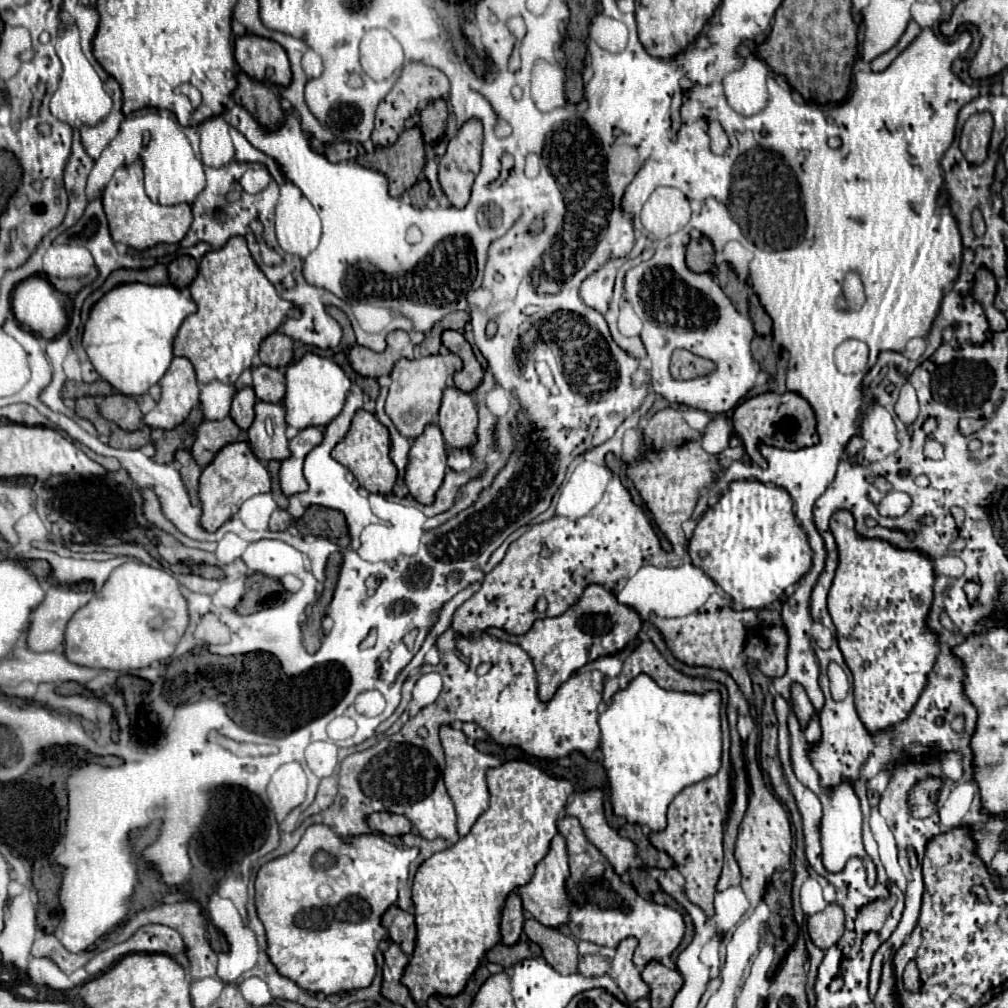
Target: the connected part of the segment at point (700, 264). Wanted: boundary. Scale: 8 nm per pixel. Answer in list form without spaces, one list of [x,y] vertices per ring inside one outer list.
[[[701,236],[699,240],[691,240],[687,246],[687,268],[697,274],[711,272],[713,256],[713,244],[705,236]]]

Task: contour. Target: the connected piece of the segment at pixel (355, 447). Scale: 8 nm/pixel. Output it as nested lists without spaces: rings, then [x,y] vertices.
[[[359,410],[351,422],[351,430],[347,436],[333,448],[331,456],[341,462],[345,468],[349,468],[359,482],[361,488],[373,492],[373,494],[383,494],[389,496],[393,492],[393,486],[397,482],[397,468],[389,456],[391,450],[391,436],[389,430],[369,412]]]

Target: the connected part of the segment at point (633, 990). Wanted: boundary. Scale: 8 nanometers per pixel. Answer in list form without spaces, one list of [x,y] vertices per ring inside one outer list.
[[[625,938],[617,946],[617,956],[615,956],[615,960],[611,964],[611,972],[609,972],[609,976],[623,990],[629,1004],[633,1004],[639,998],[649,996],[649,986],[641,980],[639,970],[633,964],[635,948],[637,948],[637,940],[635,938]]]

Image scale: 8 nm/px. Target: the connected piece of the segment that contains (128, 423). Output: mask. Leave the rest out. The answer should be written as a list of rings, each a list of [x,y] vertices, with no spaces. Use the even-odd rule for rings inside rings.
[[[123,394],[107,396],[103,400],[103,404],[99,406],[99,412],[105,420],[115,422],[123,430],[137,430],[143,422],[143,414],[141,414],[135,398],[123,396]]]

